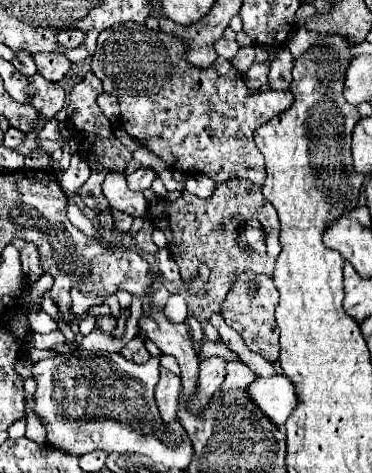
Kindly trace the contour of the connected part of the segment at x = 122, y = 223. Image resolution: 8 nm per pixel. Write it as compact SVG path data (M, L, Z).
M111 209L114 213L114 223L116 227L122 231L122 233L130 233L130 227L132 227L132 219L134 217L128 217L128 213L120 213L120 211Z

